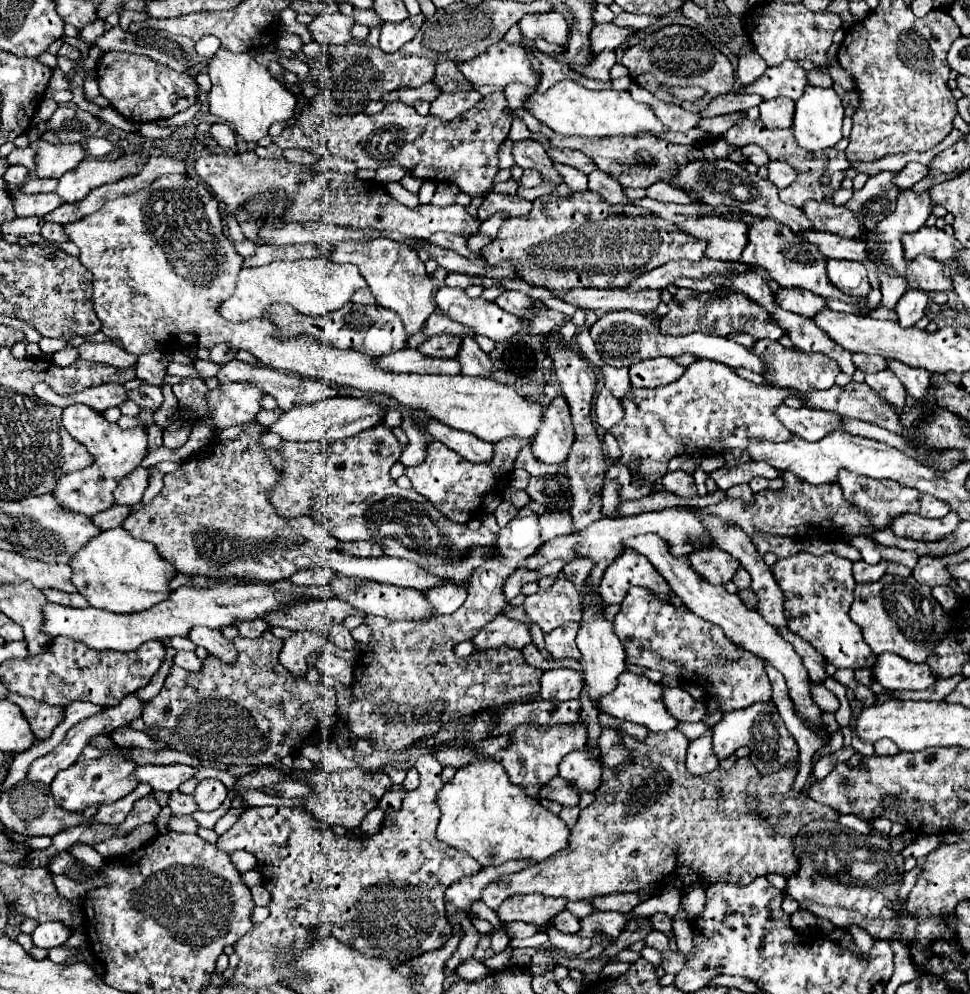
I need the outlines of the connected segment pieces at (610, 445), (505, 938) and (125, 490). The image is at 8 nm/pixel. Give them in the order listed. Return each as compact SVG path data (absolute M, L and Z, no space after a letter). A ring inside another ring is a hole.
M606 432L604 436L602 436L602 442L604 442L604 446L606 446L606 456L608 458L612 458L612 460L616 460L620 454L620 450L618 450L618 444L616 444L616 440L612 438L612 434L610 432Z
M500 929L496 931L498 932L492 934L492 949L495 953L500 953L508 946L511 937L505 930Z
M138 466L126 478L122 478L118 488L114 490L116 504L124 504L124 506L138 504L142 500L146 488L148 488L148 468Z

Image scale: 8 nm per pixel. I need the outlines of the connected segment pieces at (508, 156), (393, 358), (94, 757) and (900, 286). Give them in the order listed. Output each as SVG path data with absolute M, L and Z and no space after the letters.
M506 140L500 148L500 170L510 168L512 164L514 164L514 160L512 160L512 140Z
M406 348L376 360L382 370L388 372L414 372L414 374L460 374L456 358L432 358L418 350Z
M88 744L78 756L78 760L70 768L58 772L56 778L52 780L50 788L56 804L70 812L82 812L90 806L112 804L130 794L138 786L138 780L134 780L134 768L138 768L138 764L126 758L126 750L130 748L120 748L118 752L112 752Z
M886 273L878 274L880 281L880 291L882 294L881 306L884 308L894 308L896 302L900 300L900 296L908 290L906 278L904 276L892 277Z

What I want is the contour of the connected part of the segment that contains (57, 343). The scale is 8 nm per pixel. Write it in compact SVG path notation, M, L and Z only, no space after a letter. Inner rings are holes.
M42 338L42 340L38 342L38 346L40 346L40 350L42 350L44 354L54 354L54 352L66 348L66 344L68 344L68 342L64 342L64 340L52 340L52 338Z

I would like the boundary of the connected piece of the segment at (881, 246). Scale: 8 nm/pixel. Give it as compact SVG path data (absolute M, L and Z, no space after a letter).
M902 190L900 196L898 196L898 204L896 204L896 210L884 218L880 224L876 224L876 230L870 232L864 240L868 244L868 250L874 254L874 258L882 260L882 262L888 262L888 266L892 270L896 270L898 274L902 274L908 266L906 258L904 258L904 250L902 250L902 234L906 232L914 232L918 228L924 226L926 218L932 214L932 206L936 206L936 202L930 198L930 190L926 192L914 192L914 190Z

